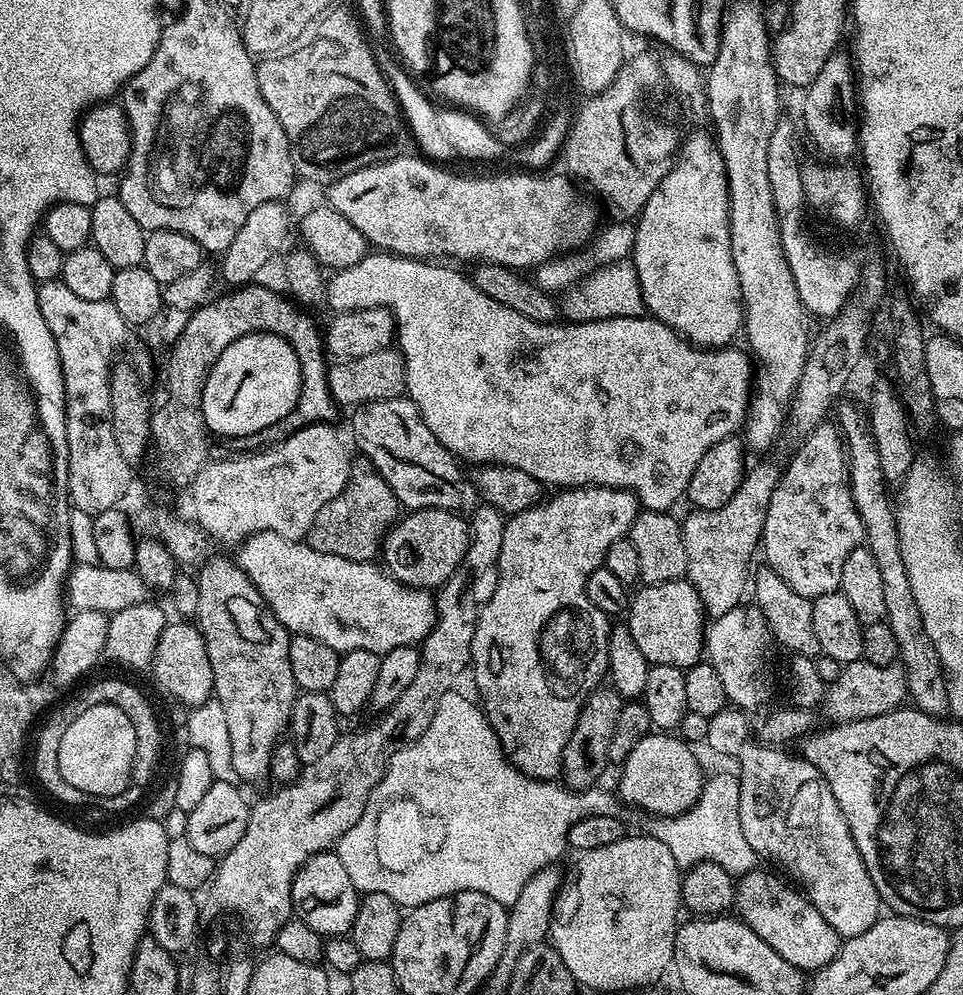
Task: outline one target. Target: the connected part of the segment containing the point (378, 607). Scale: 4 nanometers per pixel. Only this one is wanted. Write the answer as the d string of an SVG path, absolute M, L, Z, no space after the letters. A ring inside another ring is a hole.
M255 532L235 549L234 559L258 590L269 612L282 622L289 633L318 638L335 652L370 650L385 653L398 646L419 645L436 624L436 600L427 588L399 584L375 563L354 562L311 548L304 540L287 540L273 532Z

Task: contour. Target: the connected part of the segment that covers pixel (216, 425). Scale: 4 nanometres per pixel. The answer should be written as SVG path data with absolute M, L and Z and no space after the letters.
M272 332L246 334L222 350L206 378L200 399L204 427L222 438L266 430L271 424L268 421L268 400L299 394L300 385L298 354L294 354L288 342Z

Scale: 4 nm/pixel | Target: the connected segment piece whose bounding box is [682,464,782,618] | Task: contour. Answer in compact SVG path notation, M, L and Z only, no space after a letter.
M758 464L754 468L749 467L744 473L744 480L738 486L734 498L730 498L730 502L726 502L726 506L718 506L718 510L702 510L701 508L697 508L689 511L690 514L688 517L683 517L682 527L684 529L684 541L686 542L686 558L688 559L688 575L686 578L694 586L694 590L698 590L698 596L702 598L702 606L709 617L715 618L726 614L726 610L734 610L745 599L746 593L750 588L750 572L748 576L748 567L752 564L752 555L754 555L755 552L757 555L758 549L761 547L764 538L764 523L766 522L766 514L770 506L770 498L774 494L774 490L780 484L781 475L781 469L779 466L777 468L774 464Z

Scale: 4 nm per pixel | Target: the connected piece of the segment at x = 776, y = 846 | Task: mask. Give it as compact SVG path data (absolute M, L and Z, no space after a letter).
M729 706L709 717L705 743L718 754L734 756L740 766L738 814L746 842L757 857L778 862L802 883L808 900L843 939L866 932L881 917L882 901L833 791L818 768L802 756L792 756L785 749L754 741L753 727L751 730L745 716L741 709Z

